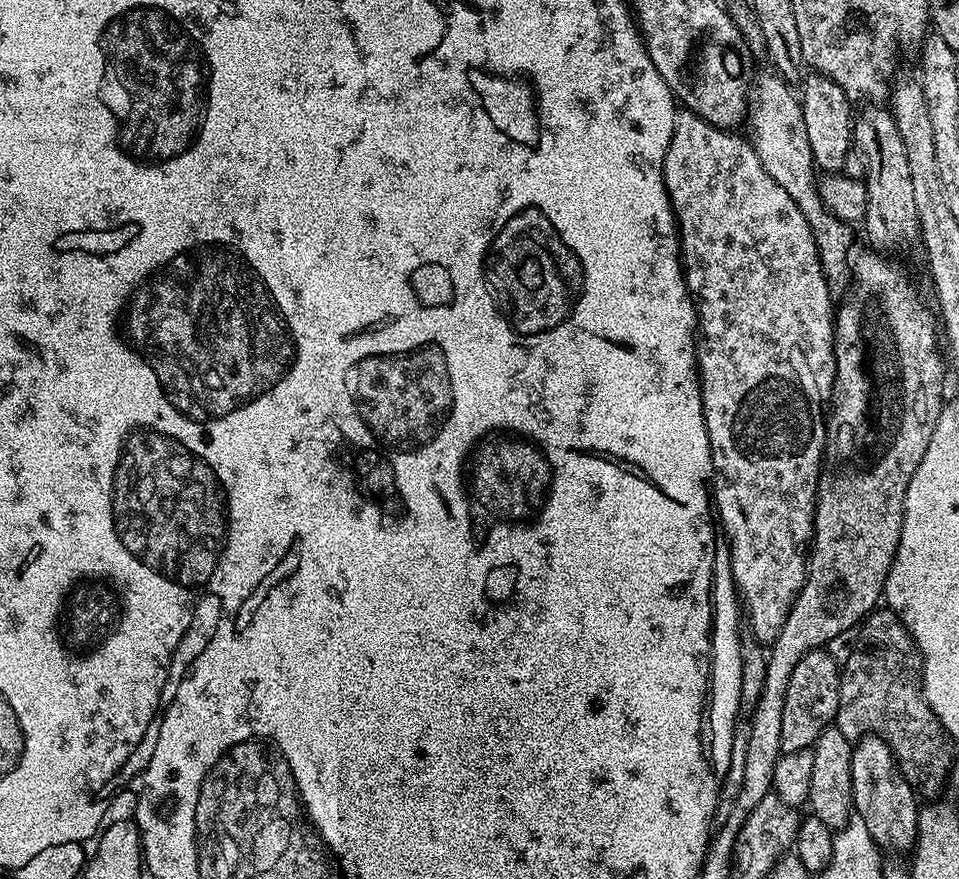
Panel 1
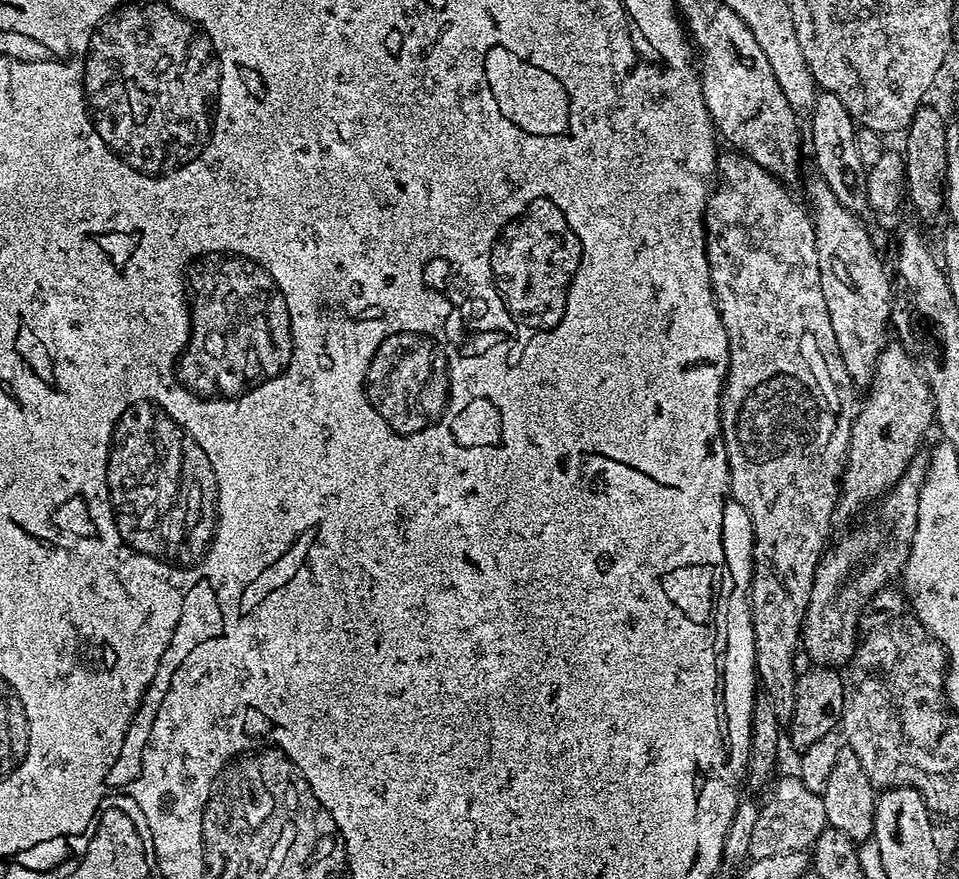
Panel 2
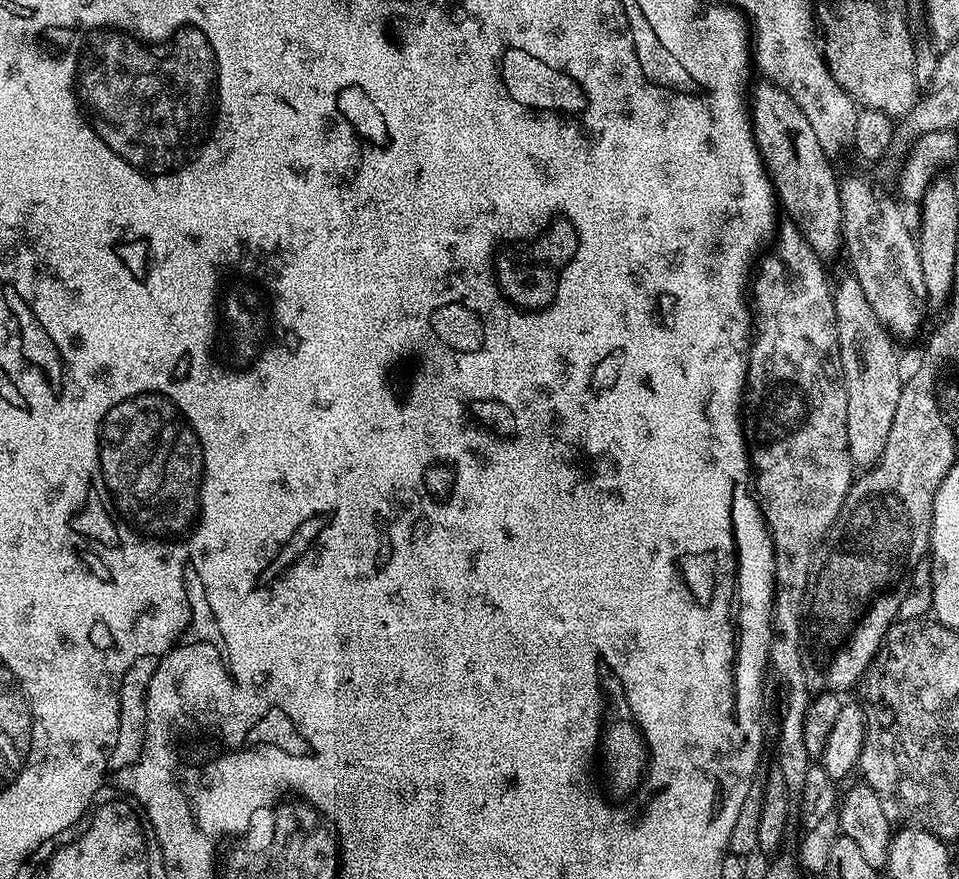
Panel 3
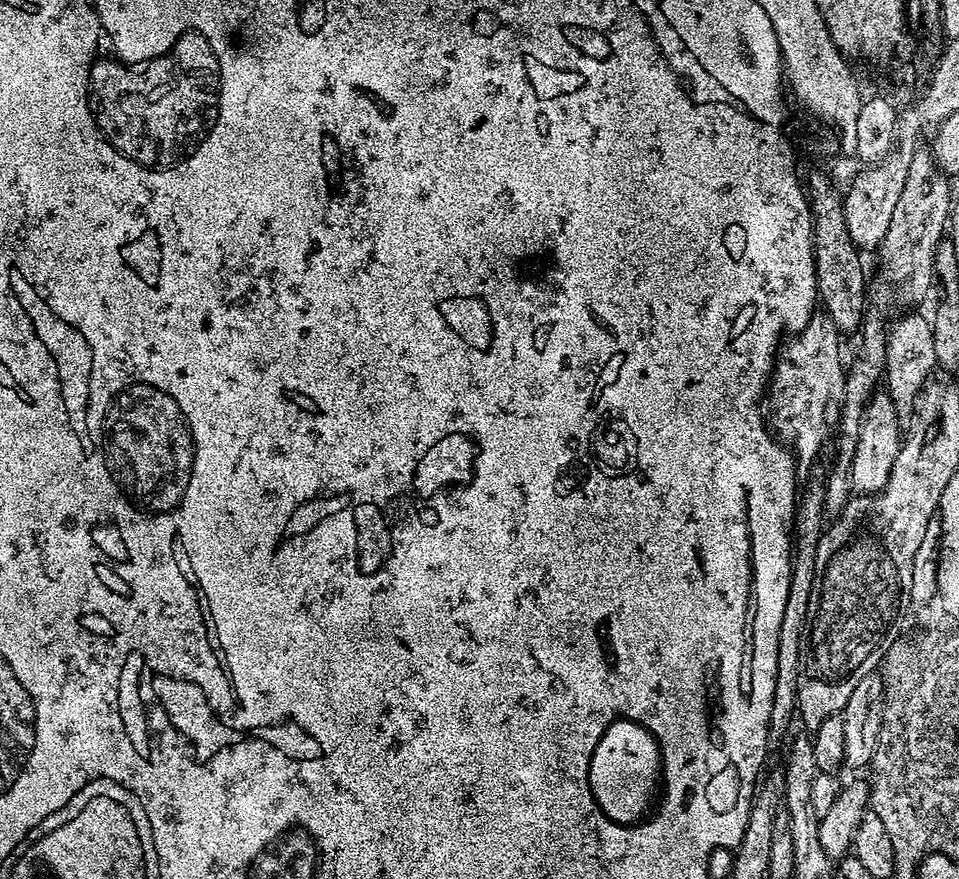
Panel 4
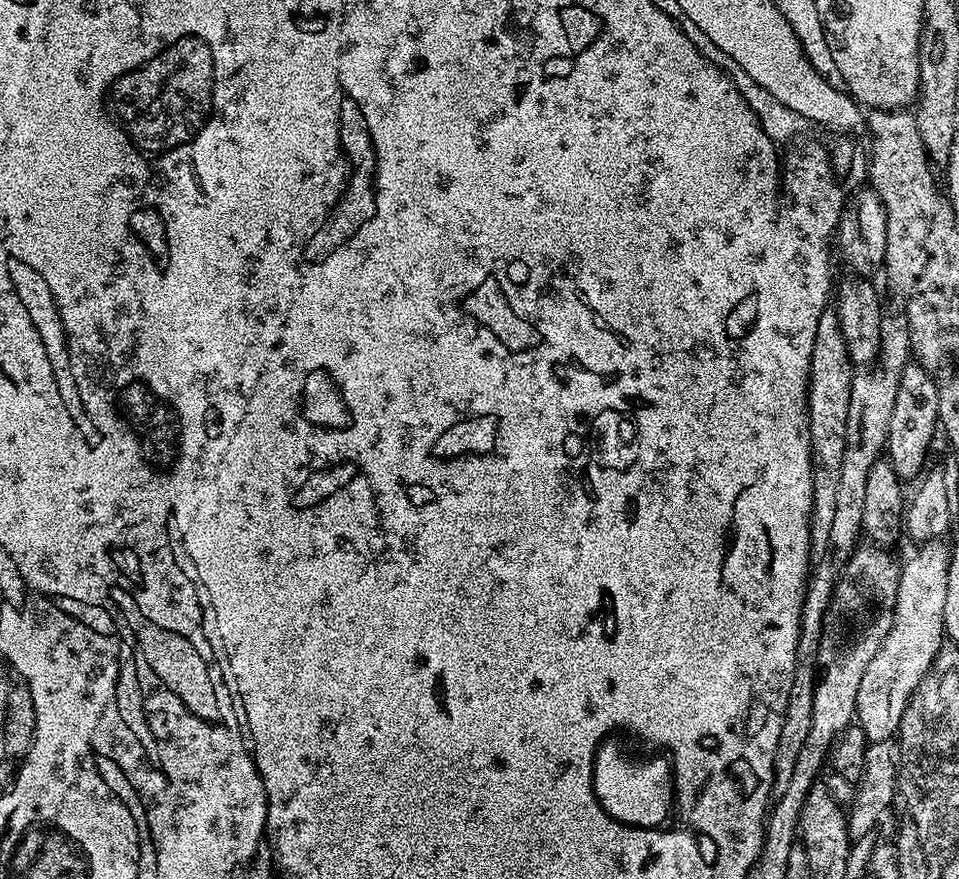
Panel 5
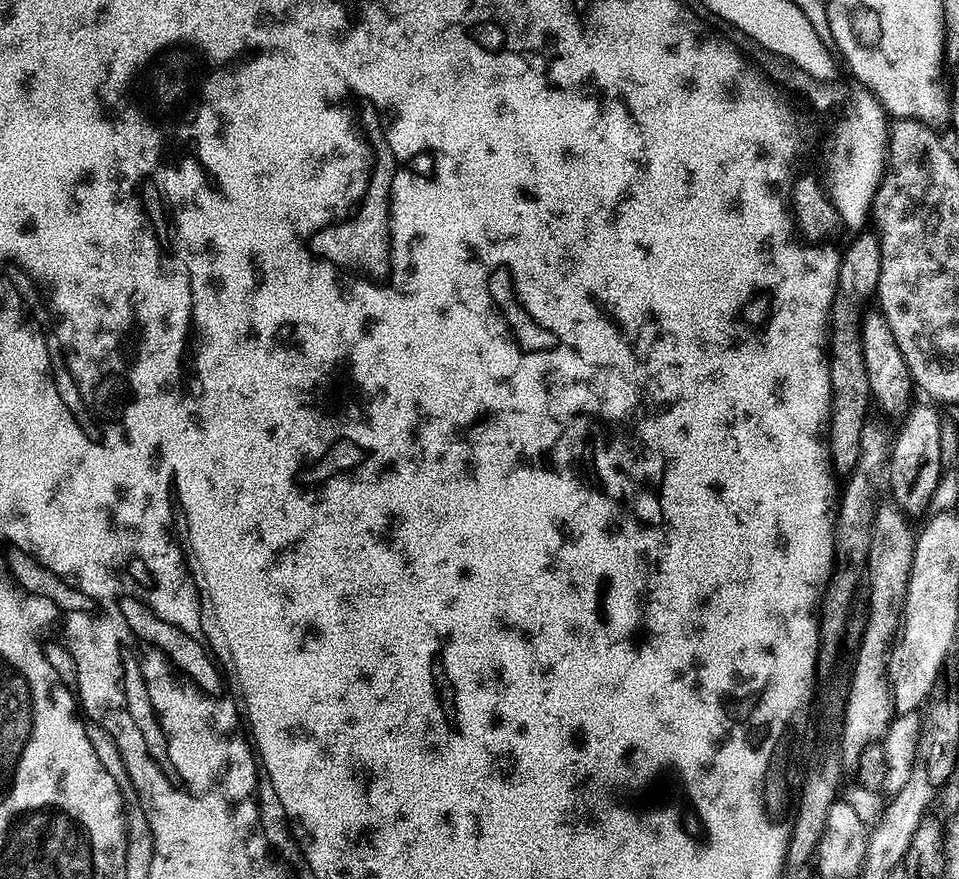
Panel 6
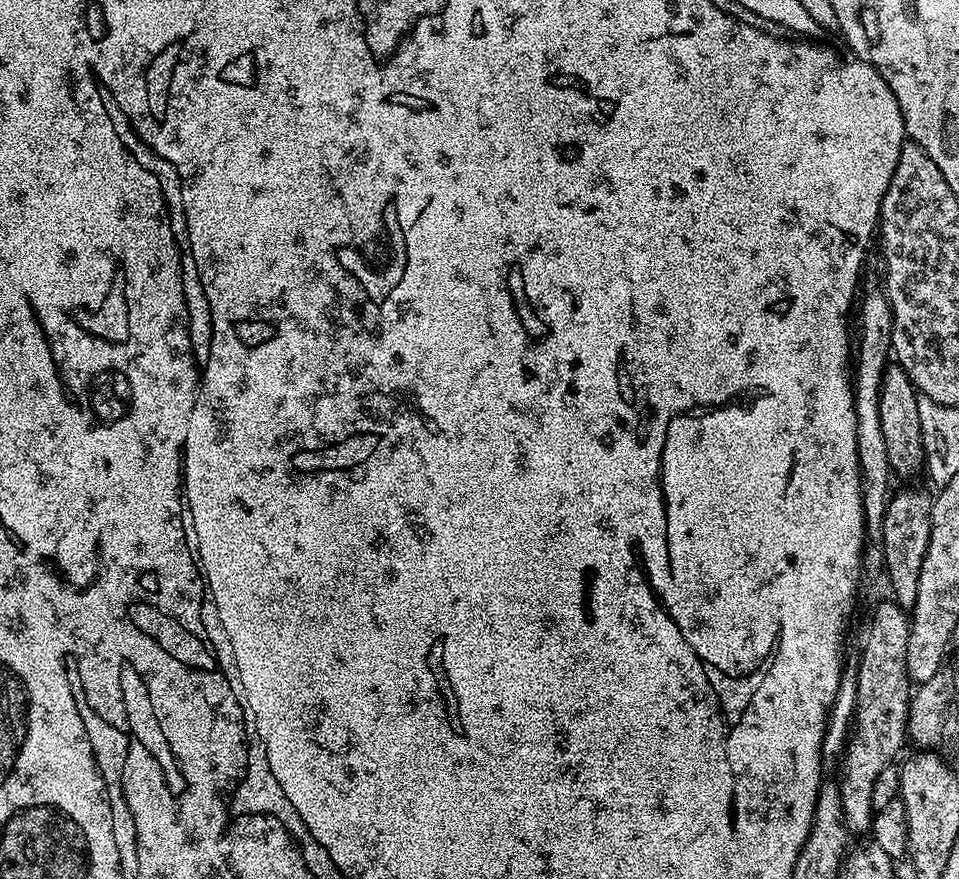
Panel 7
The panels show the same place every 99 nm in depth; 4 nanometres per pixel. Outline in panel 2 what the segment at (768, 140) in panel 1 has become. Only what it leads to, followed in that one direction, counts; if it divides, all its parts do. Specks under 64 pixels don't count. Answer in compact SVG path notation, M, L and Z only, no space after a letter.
M813 178L809 182L808 196L812 202L810 215L818 246L822 298L826 298L826 310L830 310L830 326L834 326L834 338L838 338L846 374L850 374L857 385L864 386L871 381L878 358L890 340L894 284L892 288L861 217L842 206L842 202L834 198L834 190L822 179Z

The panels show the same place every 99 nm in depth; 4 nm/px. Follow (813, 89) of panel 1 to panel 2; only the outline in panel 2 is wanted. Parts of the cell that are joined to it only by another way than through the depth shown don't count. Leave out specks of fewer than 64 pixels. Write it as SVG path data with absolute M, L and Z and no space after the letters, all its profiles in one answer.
M825 91L817 95L810 116L812 116L812 156L816 159L817 170L820 171L817 172L819 179L824 180L826 186L830 186L830 190L834 190L834 198L838 198L842 206L846 206L854 213L863 213L863 208L869 207L867 196L869 169L862 162L862 158L858 158L856 121L834 94Z

